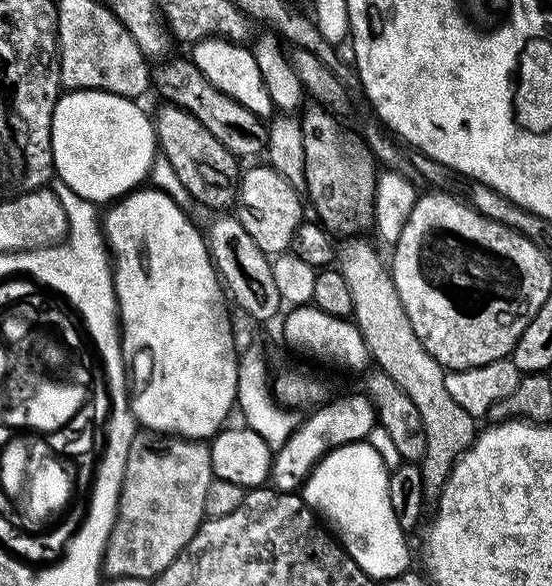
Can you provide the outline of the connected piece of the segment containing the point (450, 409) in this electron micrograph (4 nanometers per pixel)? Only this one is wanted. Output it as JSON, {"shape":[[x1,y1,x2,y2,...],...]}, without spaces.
{"shape":[[348,239,338,249,338,272,350,287,350,299,354,299,352,317,360,329,362,339,368,348,368,356,377,361,379,372,390,375,406,395,418,407,418,415,422,415,422,427,426,435,426,451,424,460,419,462,424,480,424,496,436,499,444,482,452,474,452,468,460,459,460,454,468,450,468,446,476,439,478,432,477,418,471,417,454,398,446,392,446,372,422,347,418,335,414,335,414,327,410,327,410,319,406,315,406,307,402,307,402,299,398,299,398,291,392,282,391,272,380,262,376,249,364,239]]}

